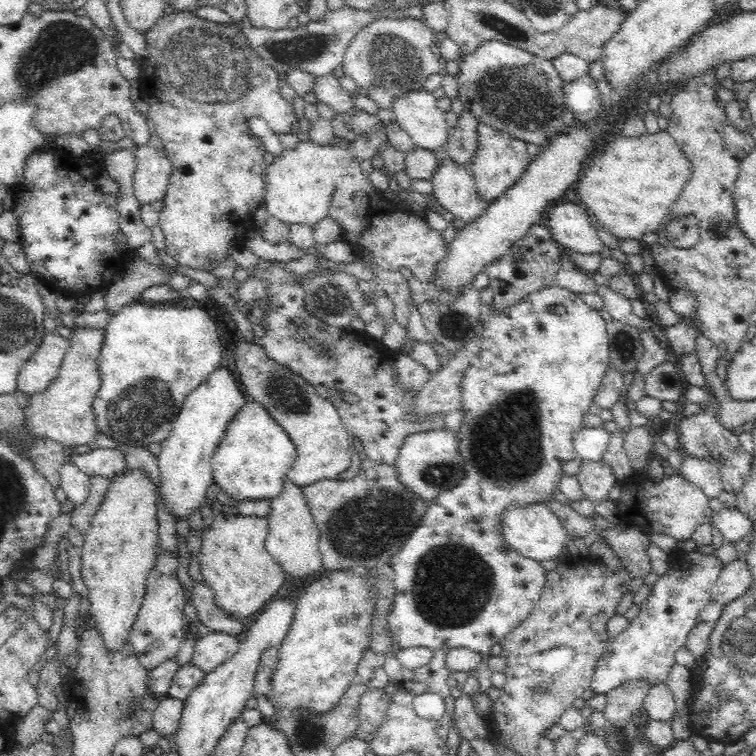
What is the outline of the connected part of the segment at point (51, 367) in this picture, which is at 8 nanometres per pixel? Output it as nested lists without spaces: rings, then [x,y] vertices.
[[[48,331],[36,352],[21,366],[17,376],[17,390],[25,395],[46,390],[59,373],[70,346],[69,340],[58,332]]]

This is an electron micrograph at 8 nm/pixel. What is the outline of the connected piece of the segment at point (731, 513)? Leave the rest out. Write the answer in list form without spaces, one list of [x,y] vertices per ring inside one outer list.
[[[736,506],[720,509],[711,516],[711,525],[715,525],[725,542],[738,542],[754,528],[749,514],[744,514]]]

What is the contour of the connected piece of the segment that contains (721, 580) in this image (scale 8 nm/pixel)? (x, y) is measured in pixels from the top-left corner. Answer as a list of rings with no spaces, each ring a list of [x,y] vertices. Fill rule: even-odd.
[[[737,558],[722,567],[720,576],[711,588],[710,596],[712,600],[725,605],[736,600],[740,595],[744,596],[752,584],[754,584],[753,576],[746,561]]]

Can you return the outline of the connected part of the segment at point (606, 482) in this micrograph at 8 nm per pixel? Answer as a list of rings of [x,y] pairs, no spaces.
[[[586,458],[582,460],[576,478],[583,496],[593,503],[607,500],[610,490],[619,482],[604,461],[590,462]]]

